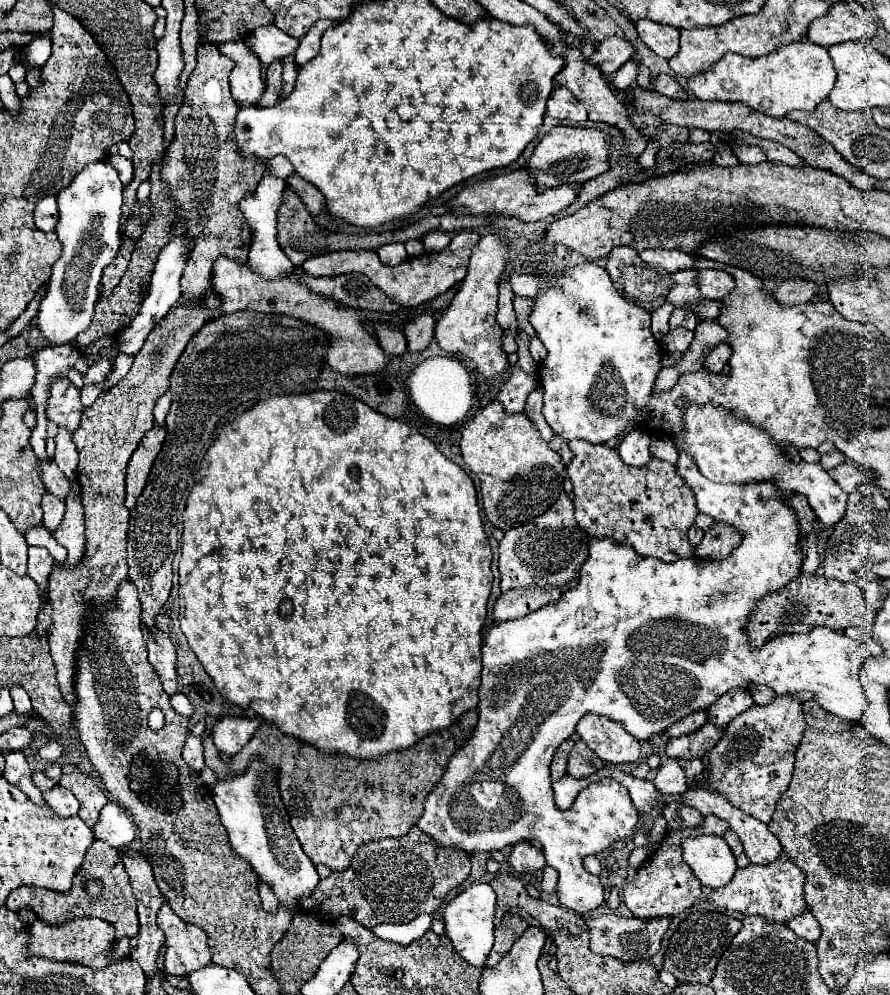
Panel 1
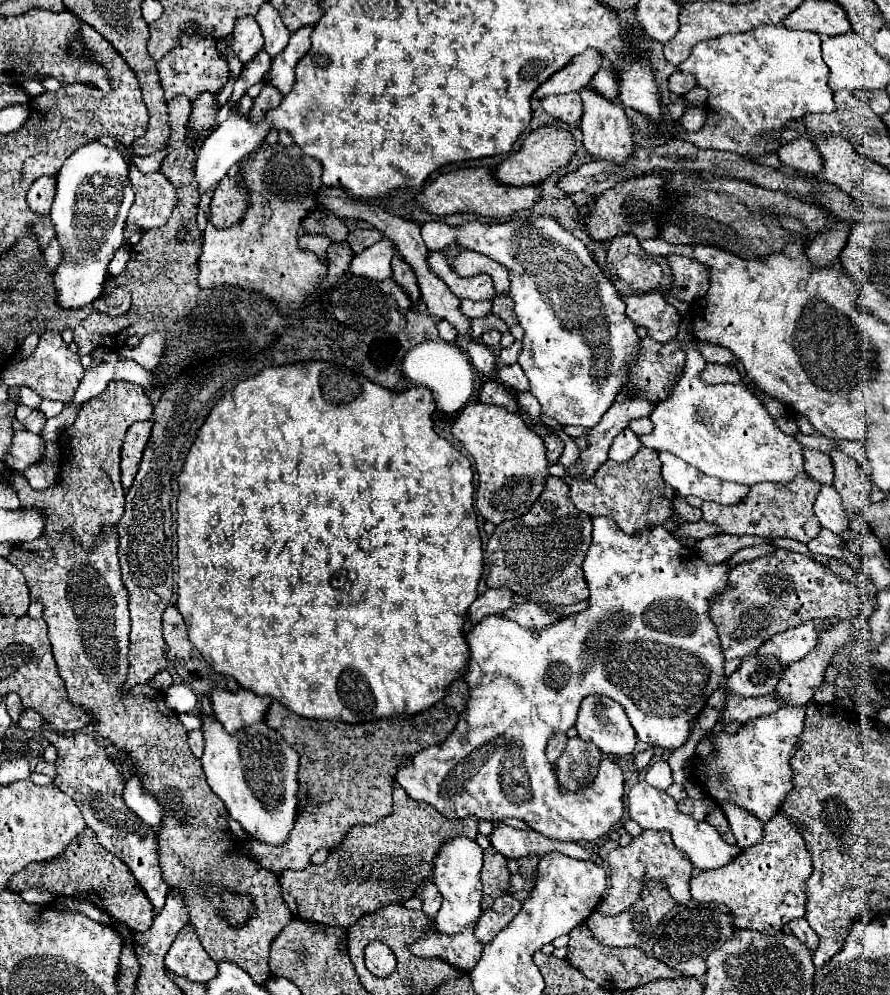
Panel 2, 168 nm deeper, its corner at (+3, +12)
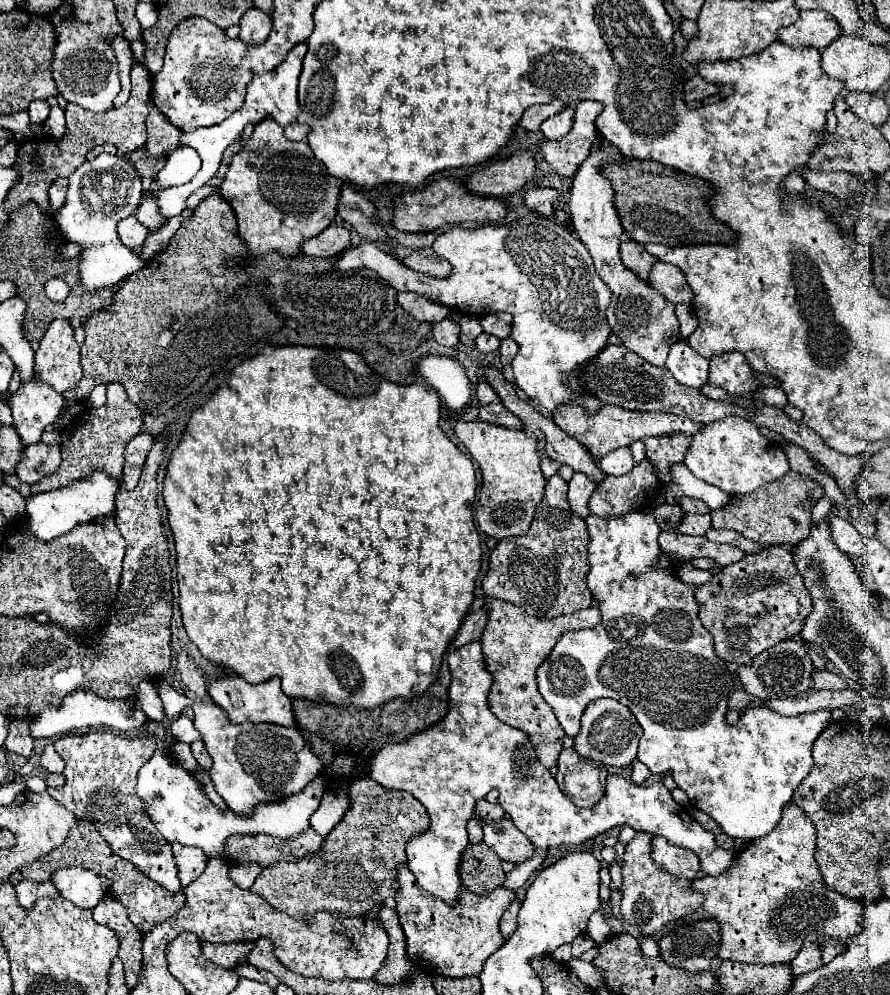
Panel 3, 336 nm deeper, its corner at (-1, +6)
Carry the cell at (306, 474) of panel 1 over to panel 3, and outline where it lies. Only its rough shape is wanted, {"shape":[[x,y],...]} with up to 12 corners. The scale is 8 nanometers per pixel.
{"shape":[[265,346],[163,502],[201,654],[371,708],[481,568],[427,384]]}

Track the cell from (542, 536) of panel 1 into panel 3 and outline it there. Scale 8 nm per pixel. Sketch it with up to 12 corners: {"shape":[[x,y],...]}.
{"shape":[[549,478],[483,592],[537,618],[591,606],[589,532]]}

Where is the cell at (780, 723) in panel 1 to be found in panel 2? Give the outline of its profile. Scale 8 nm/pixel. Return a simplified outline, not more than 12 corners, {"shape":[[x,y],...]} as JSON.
{"shape":[[851,620],[823,632],[819,648],[787,666],[773,690],[785,706],[805,706],[843,636]]}

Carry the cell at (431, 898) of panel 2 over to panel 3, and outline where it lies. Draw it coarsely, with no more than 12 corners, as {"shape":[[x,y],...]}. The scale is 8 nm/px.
{"shape":[[397,864],[407,956],[431,976],[475,976],[503,946],[515,900],[461,888],[427,894]]}

